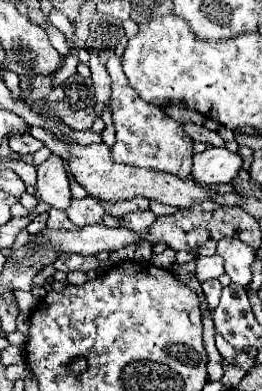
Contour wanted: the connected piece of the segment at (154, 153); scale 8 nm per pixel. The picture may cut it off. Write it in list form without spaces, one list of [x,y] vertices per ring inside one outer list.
[[[117,54],[109,56],[107,70],[113,80],[111,84],[111,110],[113,124],[117,130],[117,142],[111,148],[111,158],[121,164],[131,164],[137,168],[151,168],[159,172],[171,172],[179,178],[189,178],[191,174],[191,158],[193,158],[193,140],[185,134],[183,126],[165,114],[163,108],[155,104],[147,104],[139,98],[135,90],[127,84],[127,76],[121,68],[121,58]]]

